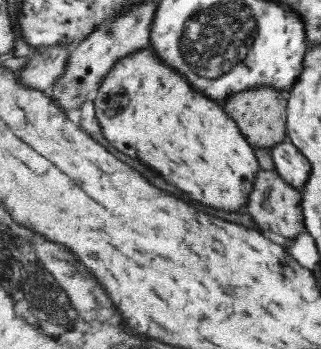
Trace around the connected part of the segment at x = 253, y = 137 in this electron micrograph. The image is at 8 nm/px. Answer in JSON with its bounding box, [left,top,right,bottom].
[226,85,289,150]

